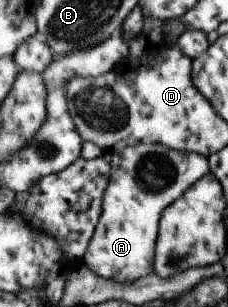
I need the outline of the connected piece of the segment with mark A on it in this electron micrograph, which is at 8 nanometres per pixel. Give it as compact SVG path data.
M136 143L109 157L109 180L101 199L100 217L79 262L99 278L129 282L153 272L153 255L161 213L200 178L209 174L207 158L191 151L176 151L159 143Z

